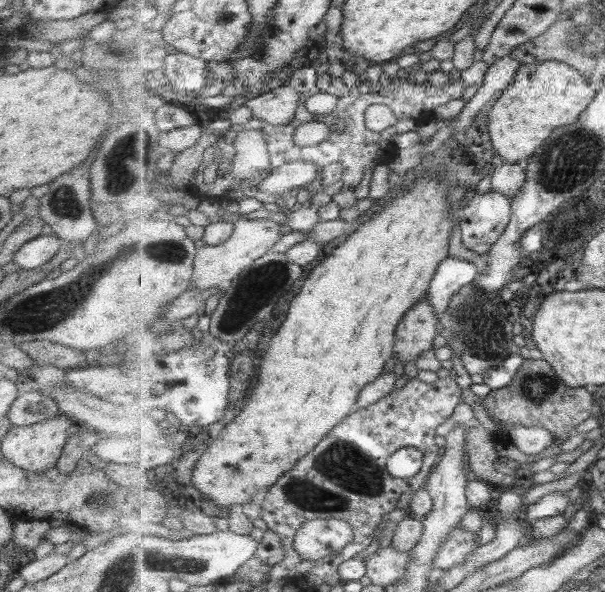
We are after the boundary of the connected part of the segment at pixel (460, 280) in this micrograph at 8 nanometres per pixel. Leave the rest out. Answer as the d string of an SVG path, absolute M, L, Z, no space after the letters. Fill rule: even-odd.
M449 256L441 264L439 271L433 279L430 291L431 304L435 306L437 313L445 314L451 306L453 296L465 288L465 286L475 282L479 277L479 268L473 262L466 259L459 259Z

